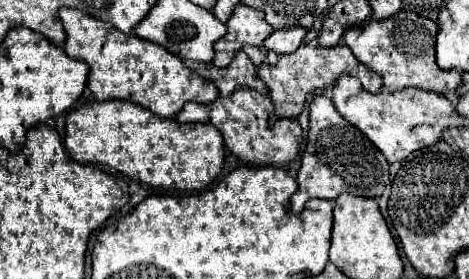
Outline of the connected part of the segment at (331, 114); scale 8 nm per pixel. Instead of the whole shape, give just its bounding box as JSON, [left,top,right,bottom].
[291,95,389,215]

